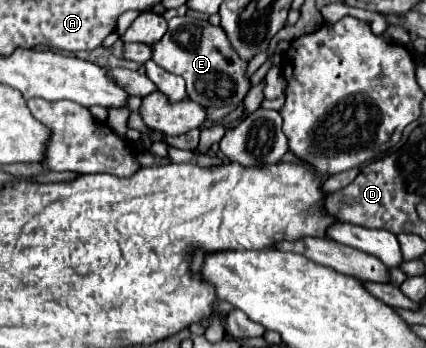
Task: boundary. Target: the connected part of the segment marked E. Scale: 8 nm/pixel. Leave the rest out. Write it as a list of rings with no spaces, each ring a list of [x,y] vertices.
[[[178,16],[168,22],[168,32],[160,42],[152,44],[152,60],[186,80],[188,98],[198,102],[200,106],[236,106],[244,100],[250,90],[250,80],[244,78],[246,62],[240,60],[232,46],[228,46],[228,38],[220,26],[210,26],[208,20],[196,20],[190,16]]]

